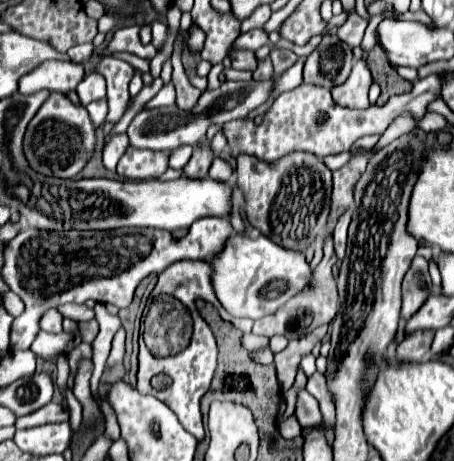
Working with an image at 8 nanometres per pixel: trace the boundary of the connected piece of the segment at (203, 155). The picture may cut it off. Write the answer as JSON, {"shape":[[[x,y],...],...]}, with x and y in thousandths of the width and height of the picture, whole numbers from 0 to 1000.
{"shape":[[[463,306],[432,310],[423,341],[419,341],[414,358],[405,362],[405,380],[410,384],[454,384],[463,358],[467,358],[467,345],[471,345],[471,328],[463,319]]]}

